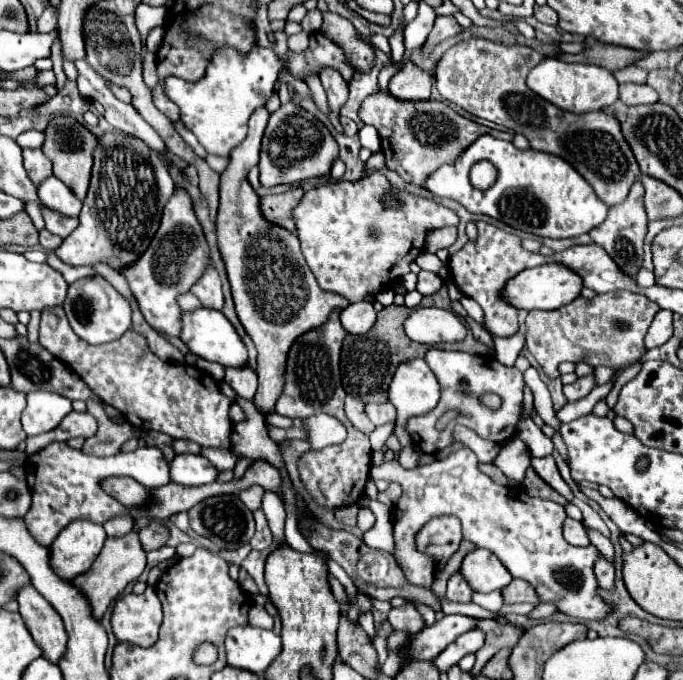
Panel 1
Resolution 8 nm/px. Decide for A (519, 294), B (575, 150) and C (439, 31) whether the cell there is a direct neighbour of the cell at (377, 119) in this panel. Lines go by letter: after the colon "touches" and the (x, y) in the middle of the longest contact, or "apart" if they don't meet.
A: apart
B: touches (448, 102)
C: apart

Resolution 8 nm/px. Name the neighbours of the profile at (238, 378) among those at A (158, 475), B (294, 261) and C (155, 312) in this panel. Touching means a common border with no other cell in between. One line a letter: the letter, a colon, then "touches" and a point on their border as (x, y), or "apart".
A: apart
B: touches (257, 384)
C: apart

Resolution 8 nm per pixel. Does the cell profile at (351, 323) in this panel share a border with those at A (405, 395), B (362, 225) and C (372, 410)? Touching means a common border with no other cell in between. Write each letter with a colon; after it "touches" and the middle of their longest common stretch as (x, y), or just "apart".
A: apart
B: touches (357, 301)
C: apart

